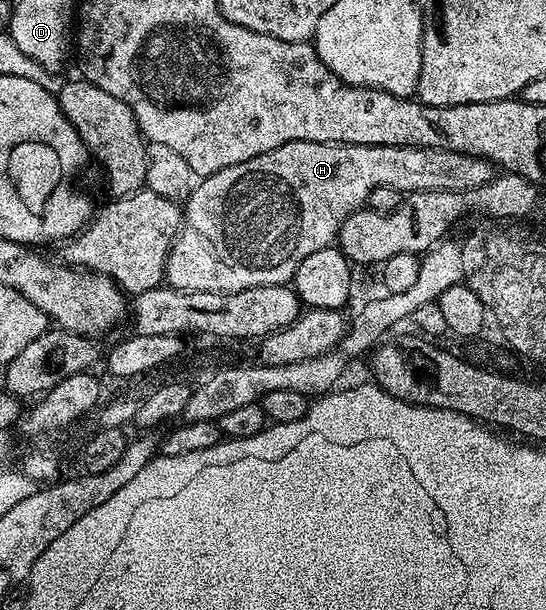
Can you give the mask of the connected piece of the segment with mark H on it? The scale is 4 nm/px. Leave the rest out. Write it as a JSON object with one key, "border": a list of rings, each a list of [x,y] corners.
{"border":[[[306,140],[287,142],[275,150],[267,150],[267,154],[259,154],[259,158],[239,162],[239,166],[227,166],[227,170],[219,170],[215,174],[198,179],[194,183],[193,191],[189,193],[188,200],[184,201],[181,228],[173,239],[173,245],[165,263],[165,280],[168,287],[177,288],[180,292],[238,292],[244,288],[254,288],[255,286],[288,285],[293,279],[295,270],[299,270],[299,262],[303,262],[303,258],[307,258],[307,254],[315,254],[315,250],[330,247],[337,239],[337,232],[341,228],[341,223],[351,213],[368,205],[371,190],[375,190],[379,186],[391,186],[391,190],[399,190],[403,194],[426,192],[427,190],[466,192],[491,182],[494,175],[494,165],[490,164],[488,160],[471,154],[459,154],[451,150],[371,146],[370,144],[324,144],[323,142],[307,142]]]}

